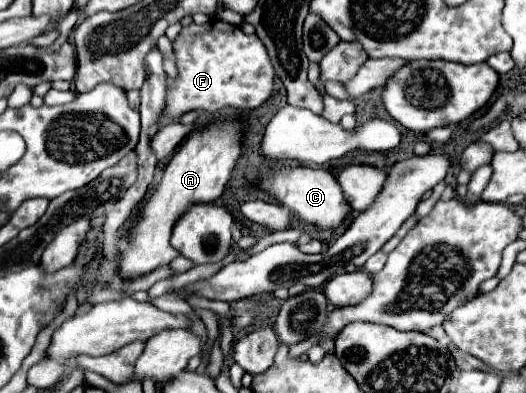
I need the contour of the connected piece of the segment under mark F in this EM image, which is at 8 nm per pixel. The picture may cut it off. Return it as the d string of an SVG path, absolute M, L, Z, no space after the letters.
M220 20L200 26L192 22L180 30L172 46L178 74L170 82L166 106L162 110L168 120L176 120L192 110L210 114L228 106L252 110L262 106L272 96L274 68L262 40L256 34L246 36L238 26Z

